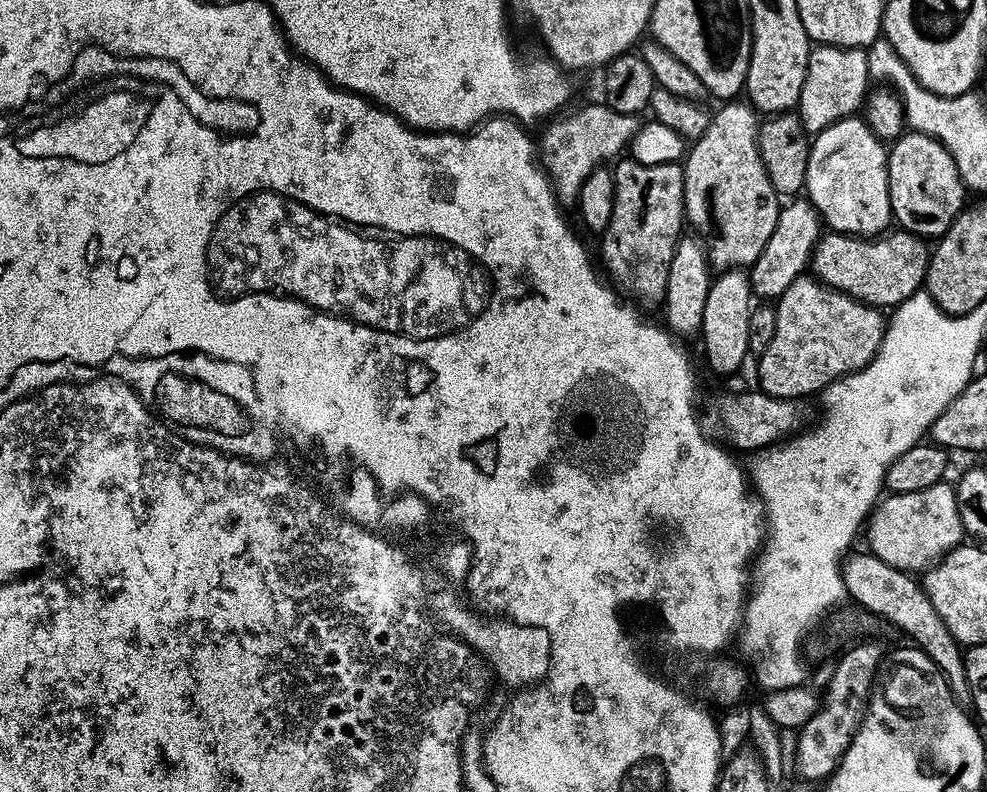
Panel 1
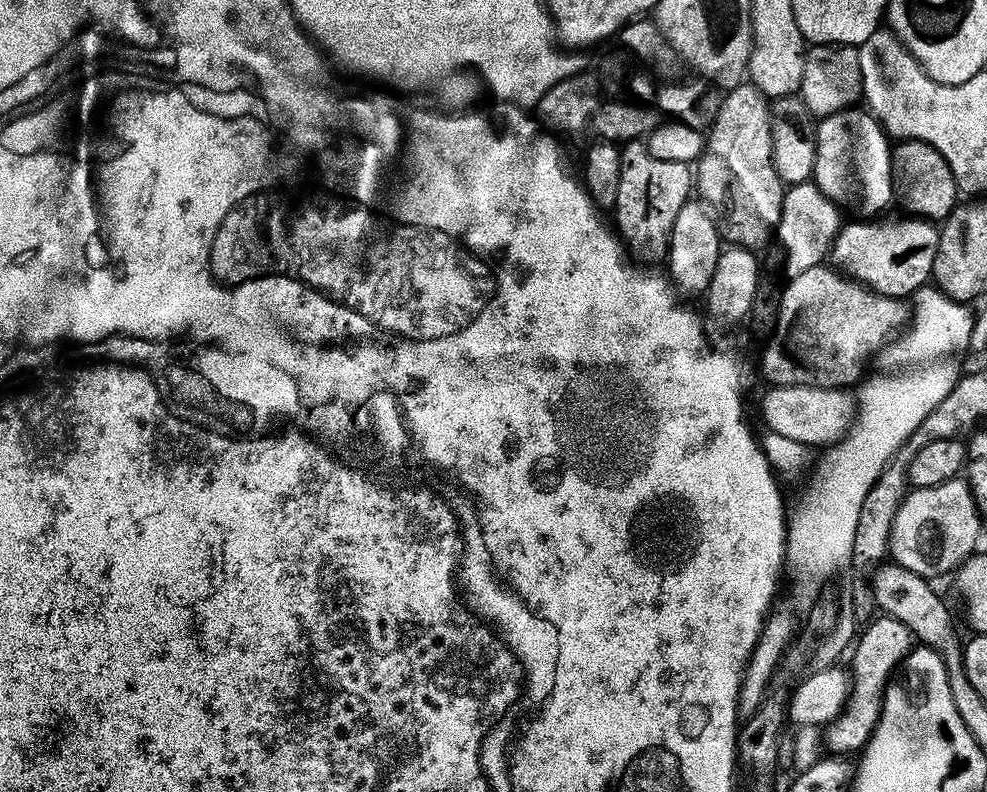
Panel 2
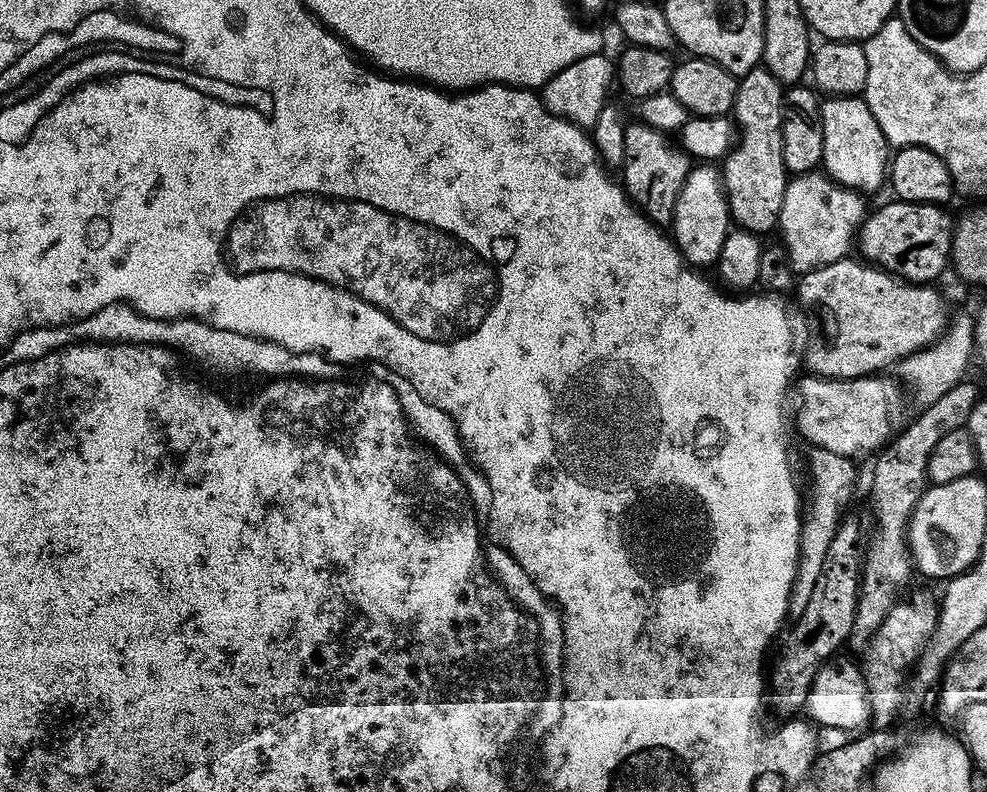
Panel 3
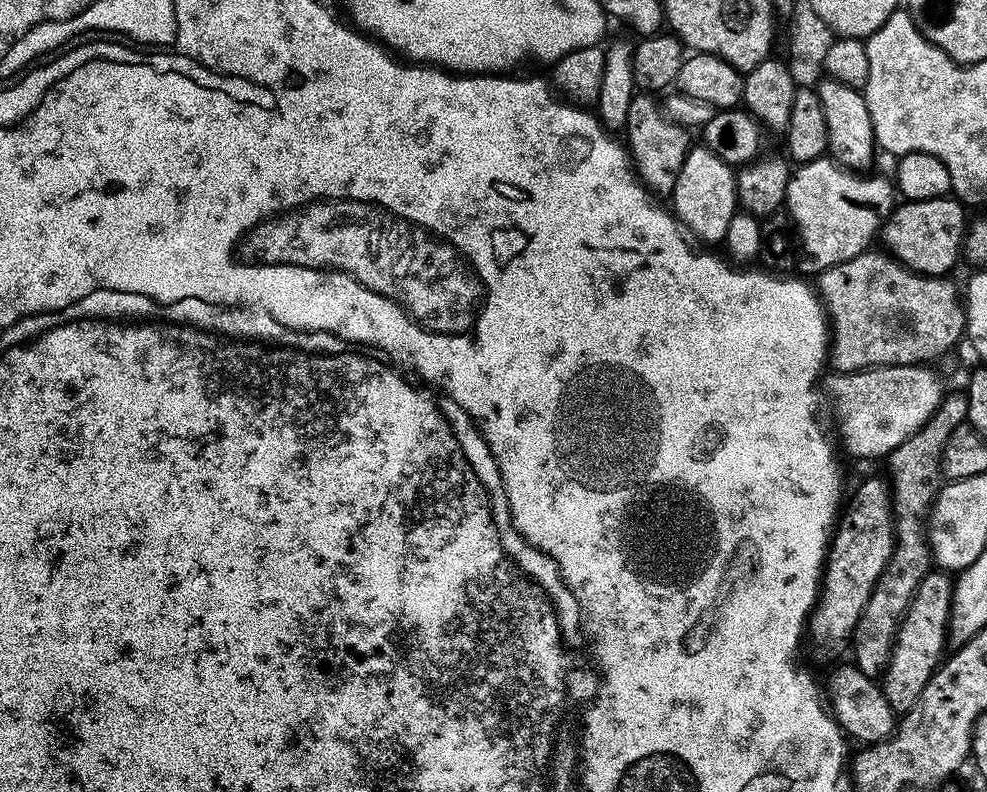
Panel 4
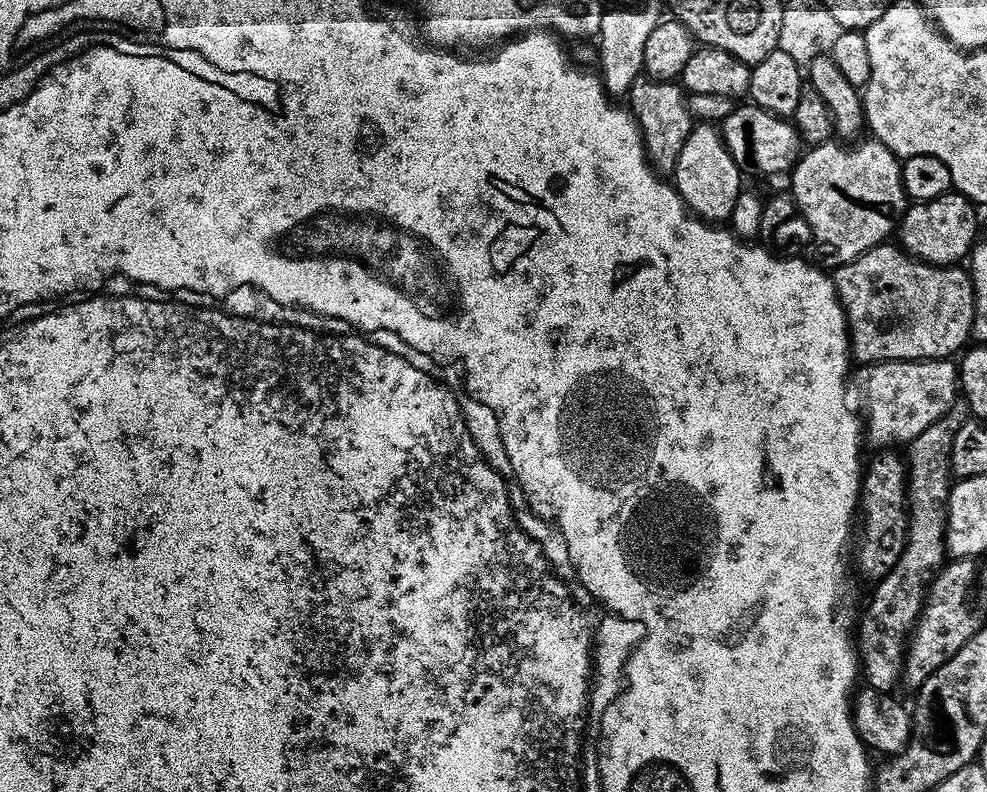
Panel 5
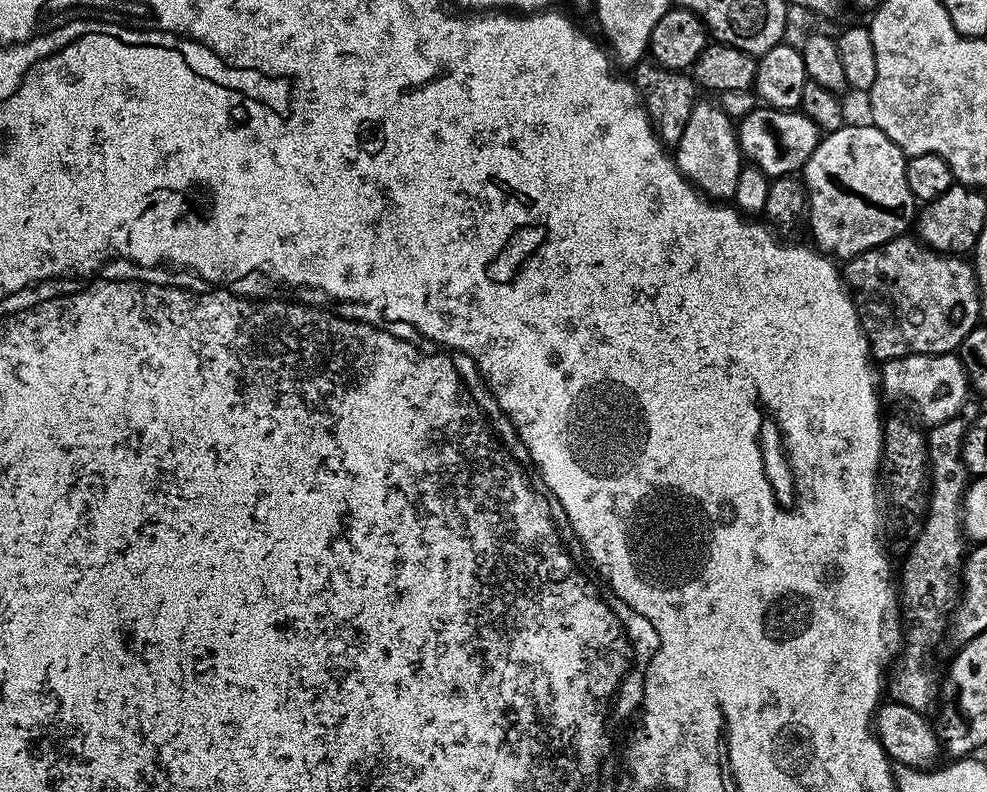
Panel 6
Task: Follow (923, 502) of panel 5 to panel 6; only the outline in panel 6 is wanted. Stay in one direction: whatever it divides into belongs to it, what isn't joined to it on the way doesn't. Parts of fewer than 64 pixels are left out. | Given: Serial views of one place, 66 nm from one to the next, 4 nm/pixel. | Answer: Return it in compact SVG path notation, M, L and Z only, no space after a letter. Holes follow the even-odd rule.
M961 414L950 418L941 424L933 424L927 429L928 438L928 502L924 513L922 530L911 541L912 549L904 560L904 569L898 572L898 607L902 613L902 620L906 627L902 632L902 651L895 657L890 671L886 676L886 696L888 700L897 700L902 706L910 706L910 710L922 713L933 707L938 696L938 676L932 669L932 651L936 648L940 636L945 635L950 623L950 617L956 611L956 602L962 591L962 569L966 555L966 537L962 523L962 509L964 494L968 490L970 477L966 466L962 462L962 446L968 433L969 417Z

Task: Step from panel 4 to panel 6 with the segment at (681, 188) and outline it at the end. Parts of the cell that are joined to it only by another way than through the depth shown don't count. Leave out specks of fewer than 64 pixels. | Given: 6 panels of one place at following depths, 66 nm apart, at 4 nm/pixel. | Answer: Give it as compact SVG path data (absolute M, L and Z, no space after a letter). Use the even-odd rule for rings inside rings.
M708 98L697 99L694 110L690 110L686 130L674 145L674 159L681 174L699 192L717 202L728 202L733 199L742 167L736 124L715 102L704 99Z

